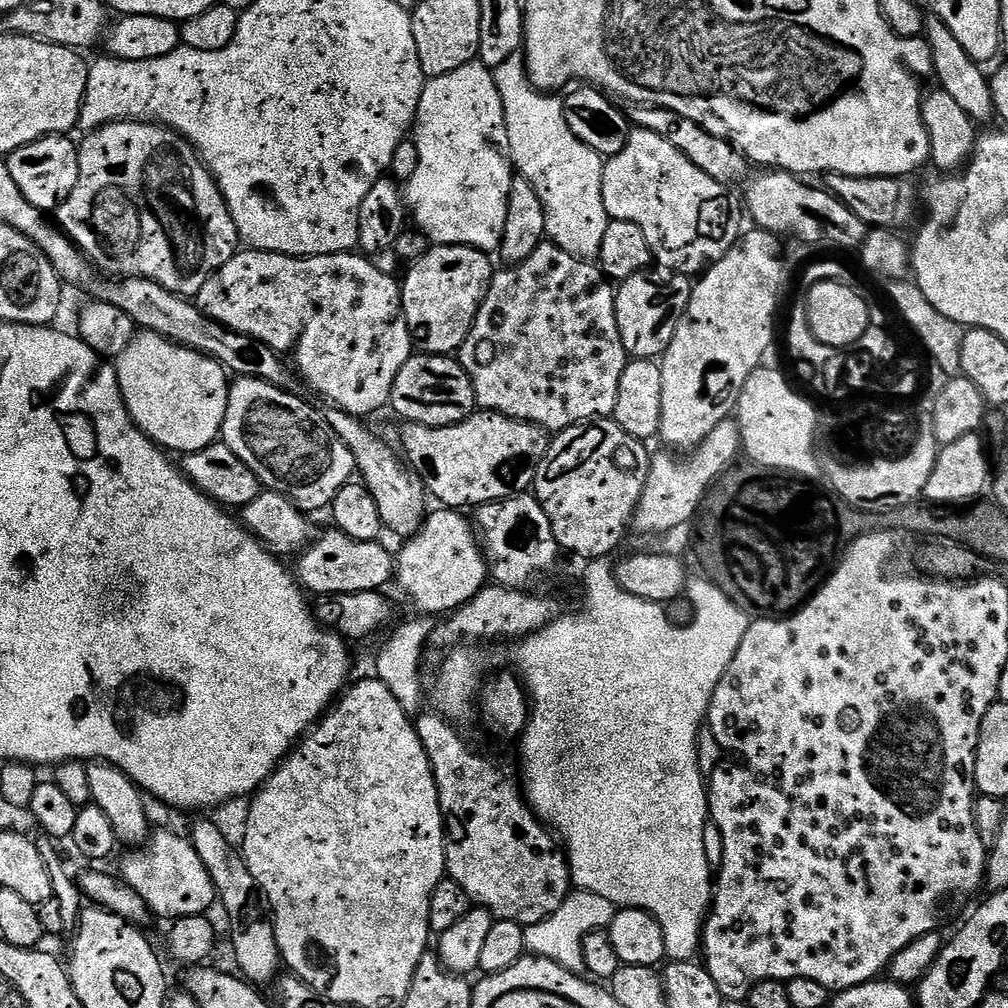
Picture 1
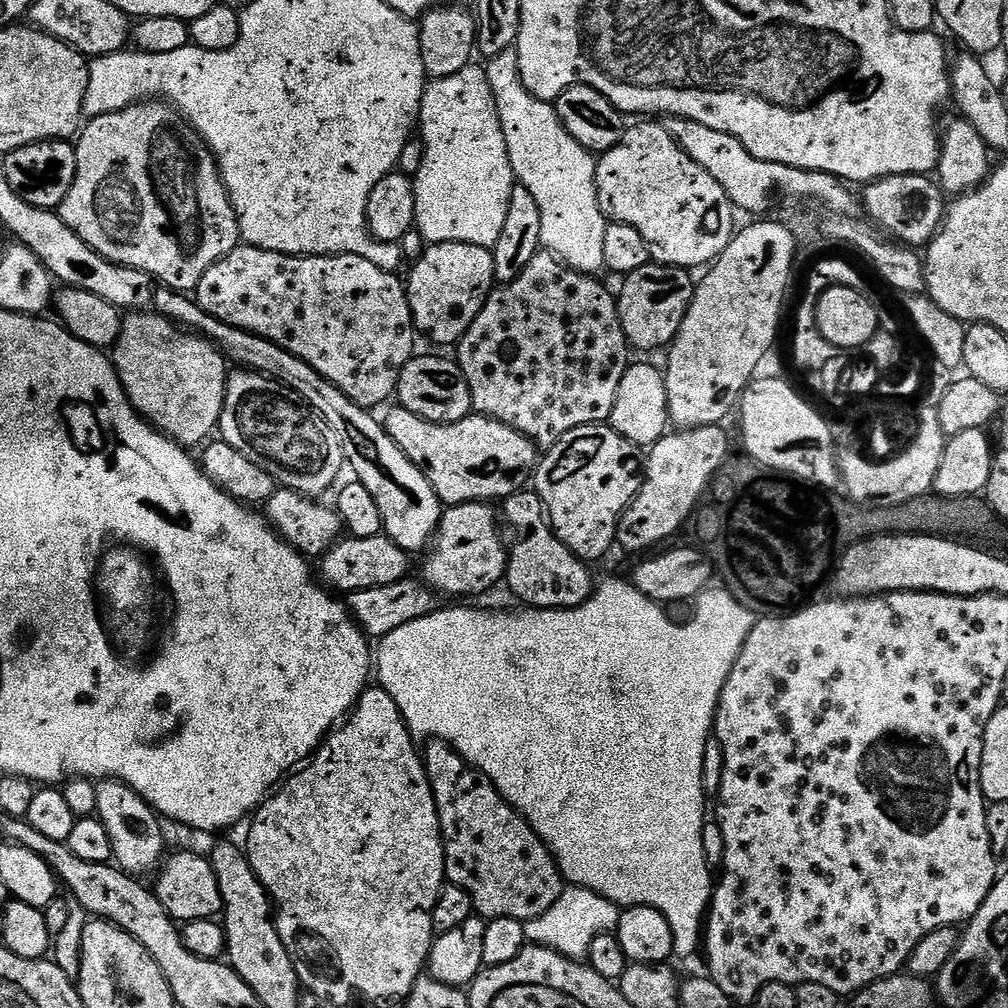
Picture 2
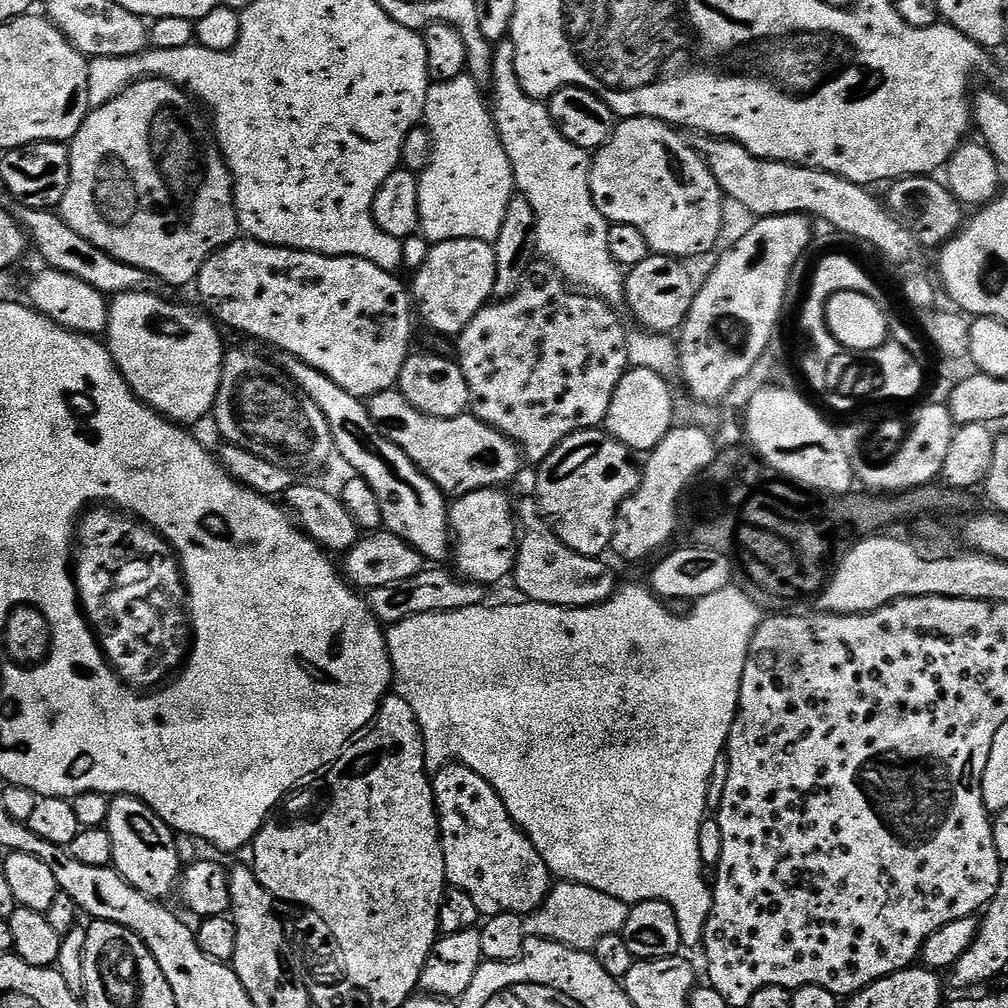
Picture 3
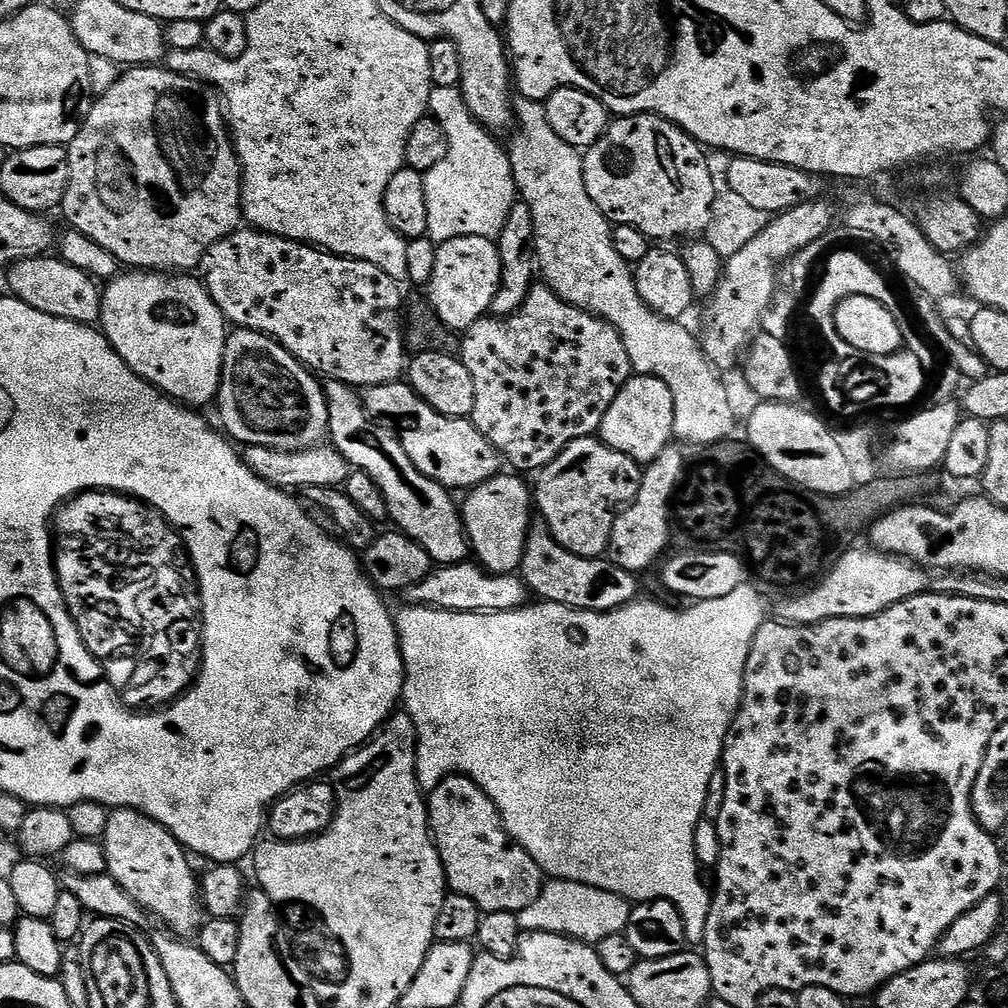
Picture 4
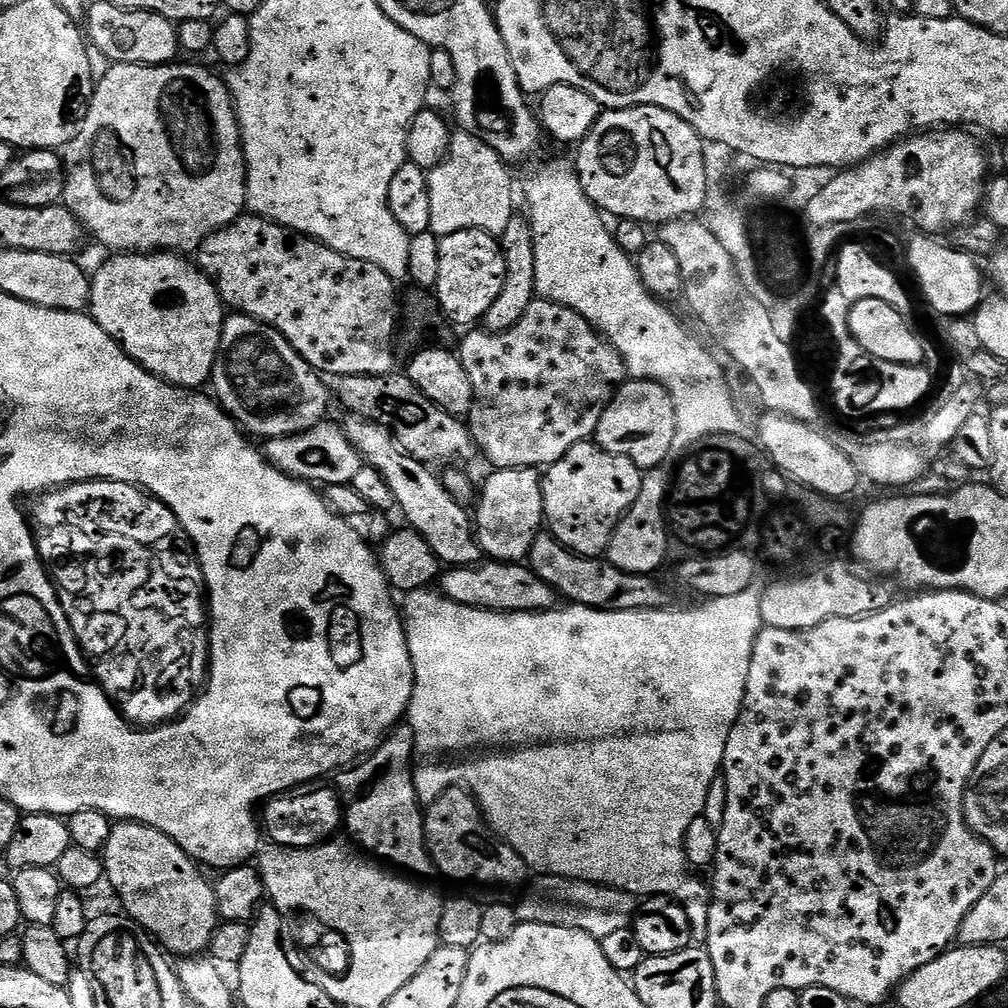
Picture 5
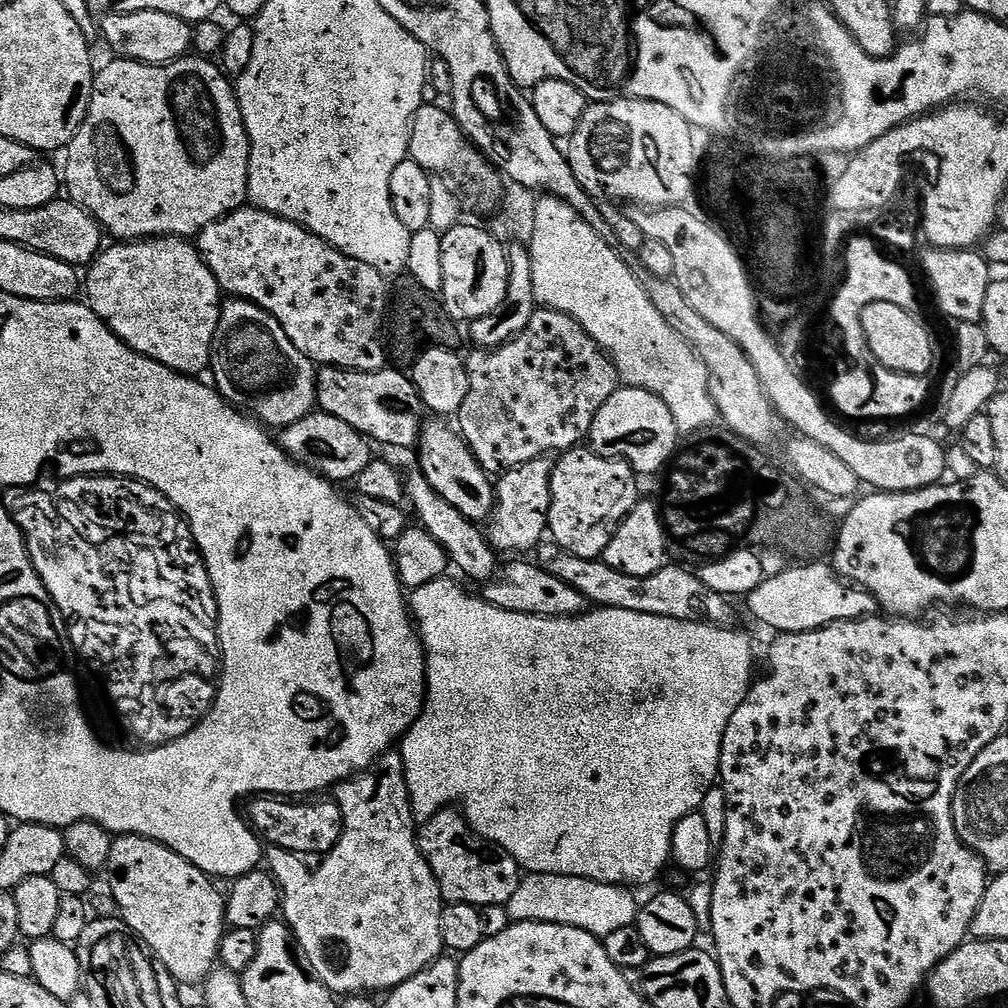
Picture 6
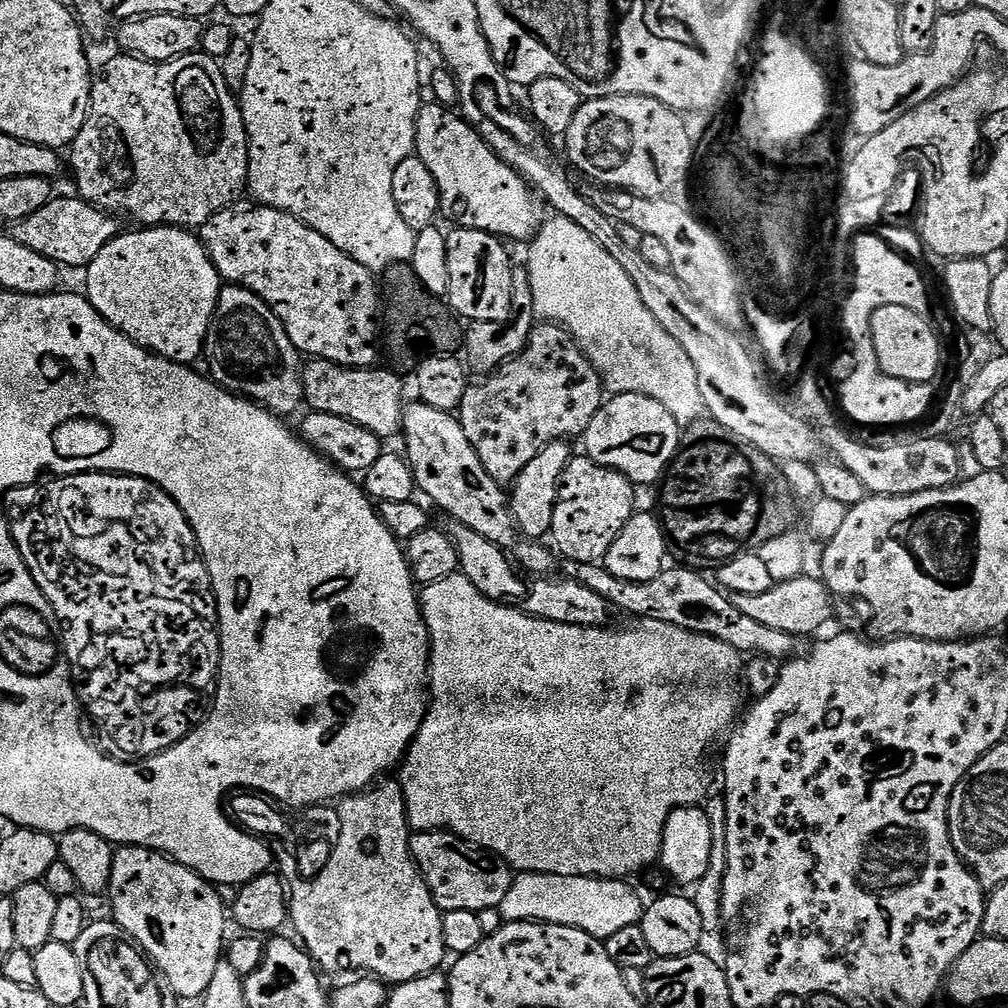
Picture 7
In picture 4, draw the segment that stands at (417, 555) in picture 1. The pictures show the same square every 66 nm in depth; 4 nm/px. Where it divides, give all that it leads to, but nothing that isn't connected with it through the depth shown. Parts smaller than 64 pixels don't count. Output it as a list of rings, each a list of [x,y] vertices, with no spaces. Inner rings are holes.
[[[501,474],[482,482],[465,495],[464,504],[462,500],[462,519],[471,551],[480,567],[499,576],[519,573],[528,530],[534,523],[533,489],[523,475],[511,475]]]

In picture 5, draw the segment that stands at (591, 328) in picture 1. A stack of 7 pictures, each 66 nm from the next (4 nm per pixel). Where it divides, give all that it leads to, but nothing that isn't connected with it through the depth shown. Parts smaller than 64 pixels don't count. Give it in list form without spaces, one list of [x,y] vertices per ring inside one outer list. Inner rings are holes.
[[[533,299],[531,306],[526,310],[526,314],[522,314],[522,318],[518,318],[518,322],[514,322],[514,326],[505,332],[472,331],[476,330],[465,331],[468,333],[465,336],[463,333],[458,344],[458,355],[466,374],[470,374],[470,386],[472,387],[472,405],[468,411],[466,423],[468,432],[472,435],[473,445],[478,449],[479,455],[481,452],[492,463],[493,469],[543,469],[547,465],[558,462],[576,444],[591,441],[598,430],[598,422],[604,411],[608,409],[608,405],[612,403],[616,391],[629,379],[628,368],[615,346],[609,344],[595,328],[592,328],[590,322],[586,322],[586,318],[582,318],[582,314],[578,314],[561,304],[556,304],[552,300]]]

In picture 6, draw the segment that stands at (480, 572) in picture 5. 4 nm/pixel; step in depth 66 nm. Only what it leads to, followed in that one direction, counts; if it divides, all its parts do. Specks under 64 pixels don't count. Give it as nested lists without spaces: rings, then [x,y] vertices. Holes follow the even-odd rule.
[[[524,558],[513,560],[516,561],[505,568],[503,565],[499,575],[483,585],[482,598],[488,604],[498,606],[498,610],[527,616],[578,616],[589,607],[587,598],[578,594],[574,586],[566,586],[562,578],[554,578],[554,574],[541,568],[539,563],[527,564]]]

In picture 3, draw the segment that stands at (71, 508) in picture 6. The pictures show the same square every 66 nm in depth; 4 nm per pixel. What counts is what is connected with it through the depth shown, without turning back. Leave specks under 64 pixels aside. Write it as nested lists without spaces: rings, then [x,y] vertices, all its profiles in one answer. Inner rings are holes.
[[[104,506],[92,511],[78,524],[74,579],[76,591],[80,593],[80,607],[92,625],[108,663],[120,673],[122,680],[133,686],[159,685],[165,679],[163,676],[185,659],[190,644],[190,616],[186,611],[188,590],[182,565],[174,555],[172,545],[139,519]]]

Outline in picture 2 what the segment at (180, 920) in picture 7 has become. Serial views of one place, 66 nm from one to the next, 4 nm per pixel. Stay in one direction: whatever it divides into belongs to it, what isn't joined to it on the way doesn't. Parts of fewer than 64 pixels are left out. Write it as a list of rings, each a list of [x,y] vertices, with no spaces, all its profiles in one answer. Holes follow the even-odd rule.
[[[119,780],[97,783],[96,789],[98,819],[106,826],[106,834],[110,834],[115,863],[129,874],[141,874],[151,868],[159,869],[166,856],[161,817],[152,811],[152,807],[134,789],[127,788]]]

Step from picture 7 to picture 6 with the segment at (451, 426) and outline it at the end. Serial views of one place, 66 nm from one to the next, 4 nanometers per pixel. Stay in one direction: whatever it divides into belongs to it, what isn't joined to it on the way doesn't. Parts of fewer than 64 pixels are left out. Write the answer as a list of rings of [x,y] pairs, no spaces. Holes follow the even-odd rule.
[[[425,423],[418,441],[418,470],[424,475],[426,482],[434,486],[436,493],[450,506],[454,506],[454,510],[458,510],[458,514],[473,522],[487,521],[496,507],[496,489],[493,481],[489,473],[480,467],[459,431],[455,427],[447,428],[444,424],[447,423]]]

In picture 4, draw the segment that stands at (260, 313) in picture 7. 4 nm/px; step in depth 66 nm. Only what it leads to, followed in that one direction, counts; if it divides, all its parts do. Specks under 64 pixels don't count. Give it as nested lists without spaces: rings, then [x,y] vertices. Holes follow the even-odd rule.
[[[249,328],[229,331],[222,362],[219,404],[220,420],[225,428],[223,431],[240,446],[253,444],[266,446],[273,452],[301,452],[304,448],[317,447],[323,441],[320,439],[329,435],[328,403],[324,397],[323,383],[277,340]]]

